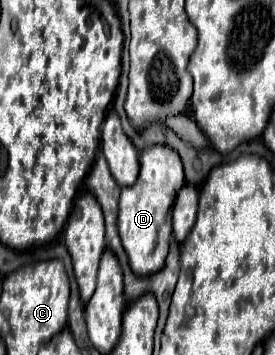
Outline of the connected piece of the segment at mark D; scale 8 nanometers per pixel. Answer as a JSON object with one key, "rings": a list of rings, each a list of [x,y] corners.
{"rings":[[[154,144],[148,146],[140,156],[140,174],[132,186],[124,186],[120,194],[120,238],[124,250],[128,252],[130,264],[134,272],[146,276],[148,272],[156,272],[160,264],[164,264],[164,252],[168,252],[168,244],[172,242],[172,226],[170,226],[170,208],[176,192],[186,184],[184,164],[170,144]]]}

